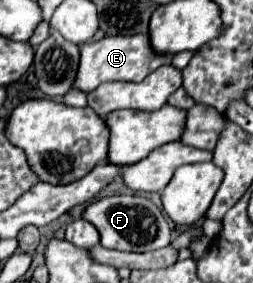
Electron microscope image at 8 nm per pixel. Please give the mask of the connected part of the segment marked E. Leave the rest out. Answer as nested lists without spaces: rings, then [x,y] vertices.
[[[134,34],[134,36],[106,36],[98,42],[88,42],[80,48],[80,64],[76,72],[76,90],[92,92],[104,82],[124,80],[124,82],[142,82],[152,70],[160,68],[162,64],[168,64],[170,58],[162,54],[154,54],[148,36],[146,34]]]

